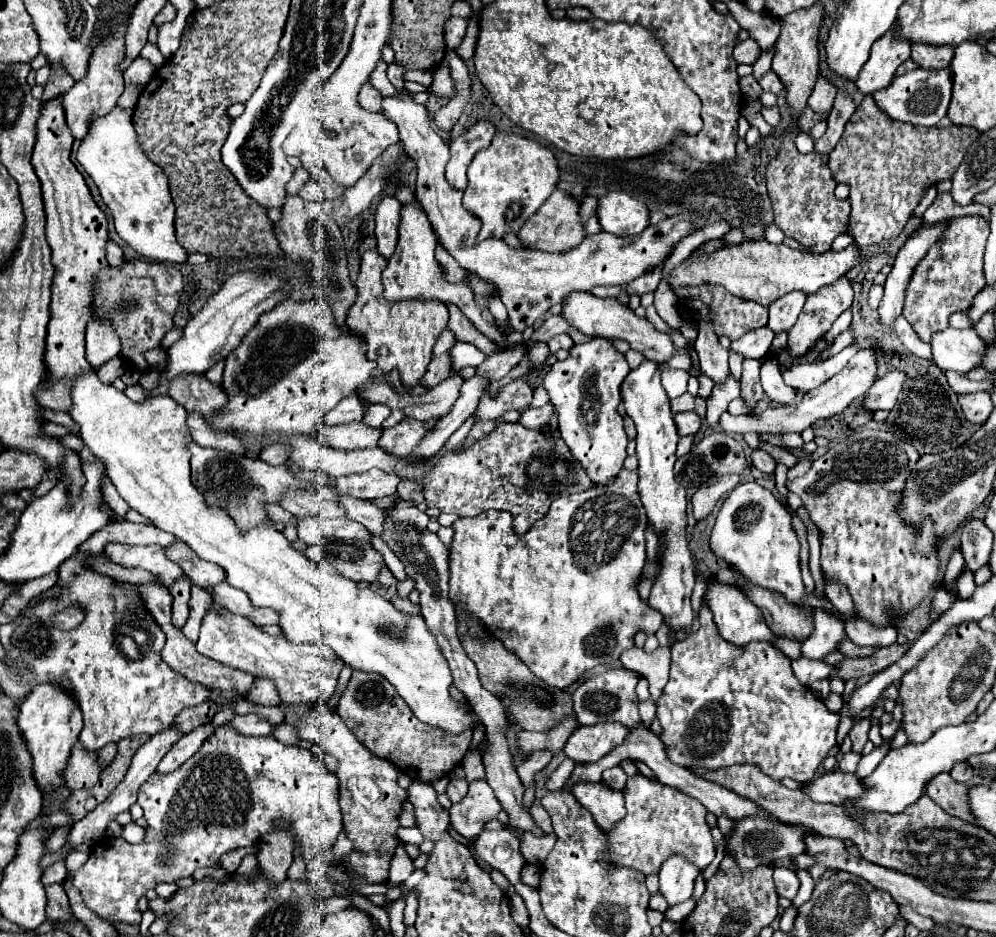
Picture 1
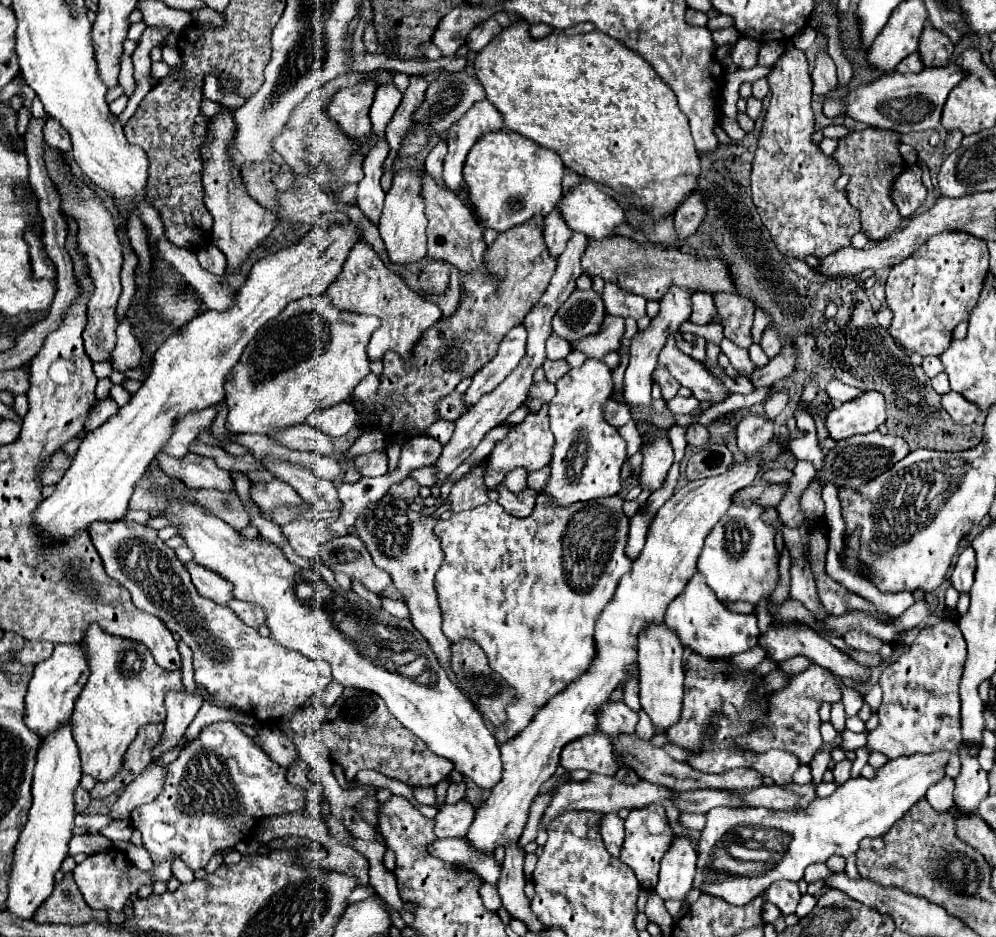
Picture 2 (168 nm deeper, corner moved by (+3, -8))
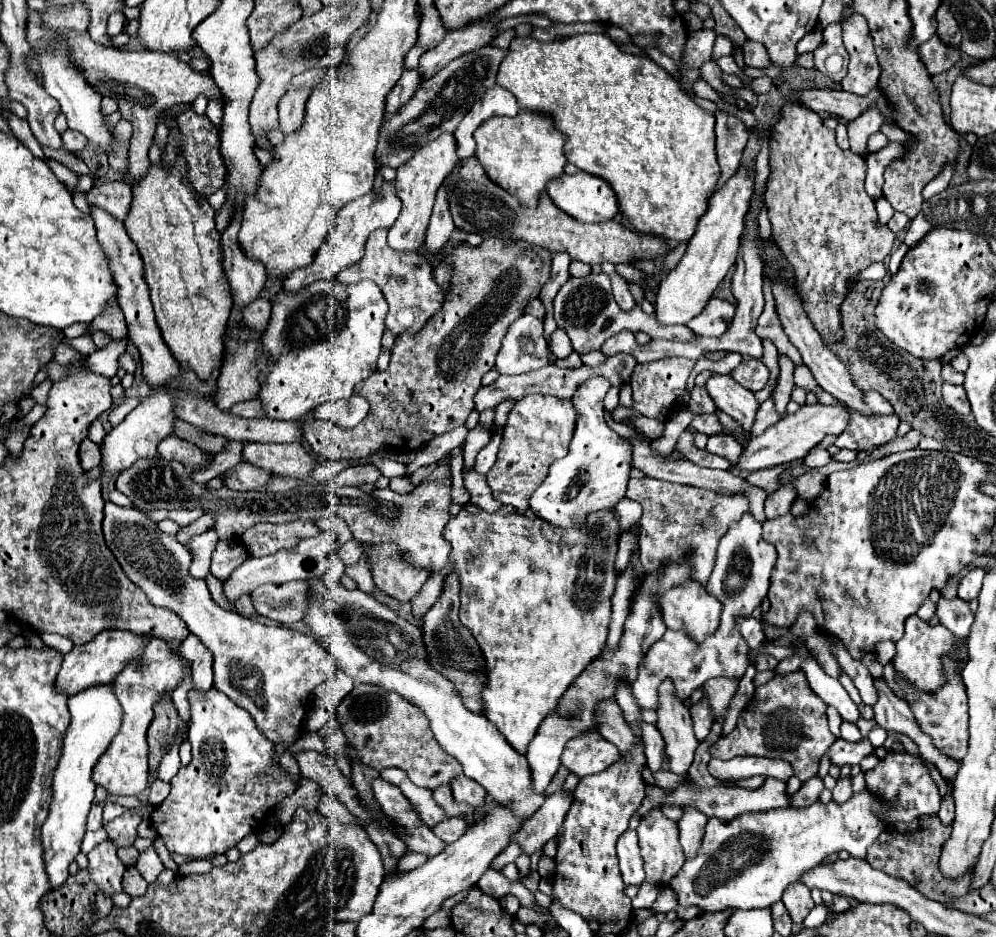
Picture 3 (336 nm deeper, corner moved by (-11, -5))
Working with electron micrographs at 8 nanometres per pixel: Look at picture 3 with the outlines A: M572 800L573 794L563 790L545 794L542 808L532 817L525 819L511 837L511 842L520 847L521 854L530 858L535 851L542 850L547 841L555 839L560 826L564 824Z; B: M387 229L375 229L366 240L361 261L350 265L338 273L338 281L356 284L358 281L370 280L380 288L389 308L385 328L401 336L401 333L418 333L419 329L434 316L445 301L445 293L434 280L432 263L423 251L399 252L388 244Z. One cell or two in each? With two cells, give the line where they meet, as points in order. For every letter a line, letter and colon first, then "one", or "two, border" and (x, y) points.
A: one
B: one

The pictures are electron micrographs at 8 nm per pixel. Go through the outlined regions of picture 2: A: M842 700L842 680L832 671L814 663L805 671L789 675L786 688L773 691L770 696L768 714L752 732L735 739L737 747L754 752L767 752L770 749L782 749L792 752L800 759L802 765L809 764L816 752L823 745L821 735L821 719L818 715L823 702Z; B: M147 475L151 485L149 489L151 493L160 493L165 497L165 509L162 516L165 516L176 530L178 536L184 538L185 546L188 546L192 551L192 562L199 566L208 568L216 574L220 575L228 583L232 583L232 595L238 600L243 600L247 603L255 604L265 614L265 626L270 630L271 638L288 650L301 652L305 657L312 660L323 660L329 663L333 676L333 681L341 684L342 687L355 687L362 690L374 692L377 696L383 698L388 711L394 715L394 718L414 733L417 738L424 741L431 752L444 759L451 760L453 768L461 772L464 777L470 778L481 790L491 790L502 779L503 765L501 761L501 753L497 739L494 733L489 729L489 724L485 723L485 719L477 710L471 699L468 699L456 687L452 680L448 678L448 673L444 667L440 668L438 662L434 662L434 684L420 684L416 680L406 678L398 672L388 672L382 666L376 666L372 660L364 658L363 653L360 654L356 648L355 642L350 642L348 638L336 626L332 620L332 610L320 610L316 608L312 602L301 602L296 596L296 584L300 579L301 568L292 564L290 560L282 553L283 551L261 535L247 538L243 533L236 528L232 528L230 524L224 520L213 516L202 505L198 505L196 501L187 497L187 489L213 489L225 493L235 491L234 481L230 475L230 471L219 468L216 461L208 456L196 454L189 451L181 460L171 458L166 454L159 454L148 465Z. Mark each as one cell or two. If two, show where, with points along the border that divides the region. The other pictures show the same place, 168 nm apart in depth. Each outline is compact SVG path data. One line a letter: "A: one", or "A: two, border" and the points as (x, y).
A: one
B: two, border (157, 457), (161, 469), (167, 475), (177, 477), (187, 488)

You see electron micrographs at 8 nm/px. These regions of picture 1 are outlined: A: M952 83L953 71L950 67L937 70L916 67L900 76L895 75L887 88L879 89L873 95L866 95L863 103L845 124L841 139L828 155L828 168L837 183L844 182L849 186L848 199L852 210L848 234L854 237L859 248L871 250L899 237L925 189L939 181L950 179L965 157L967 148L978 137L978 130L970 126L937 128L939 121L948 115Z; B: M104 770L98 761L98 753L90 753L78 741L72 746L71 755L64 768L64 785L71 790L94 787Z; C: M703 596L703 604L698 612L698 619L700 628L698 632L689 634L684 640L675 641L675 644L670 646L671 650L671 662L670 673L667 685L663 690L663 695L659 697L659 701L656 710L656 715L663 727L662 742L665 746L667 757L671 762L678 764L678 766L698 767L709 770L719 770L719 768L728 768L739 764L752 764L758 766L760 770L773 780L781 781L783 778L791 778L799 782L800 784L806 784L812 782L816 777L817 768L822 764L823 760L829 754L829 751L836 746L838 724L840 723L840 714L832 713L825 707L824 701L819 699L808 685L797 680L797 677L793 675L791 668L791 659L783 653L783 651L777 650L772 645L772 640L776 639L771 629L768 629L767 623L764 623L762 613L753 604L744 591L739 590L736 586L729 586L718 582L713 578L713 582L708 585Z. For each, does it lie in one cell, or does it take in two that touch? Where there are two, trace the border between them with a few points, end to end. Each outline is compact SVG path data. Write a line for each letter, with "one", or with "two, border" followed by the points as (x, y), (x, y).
A: two, border (872, 95), (875, 106), (892, 119), (915, 125), (936, 127)
B: one
C: two, border (703, 603), (721, 638), (736, 645), (751, 641), (771, 643)

